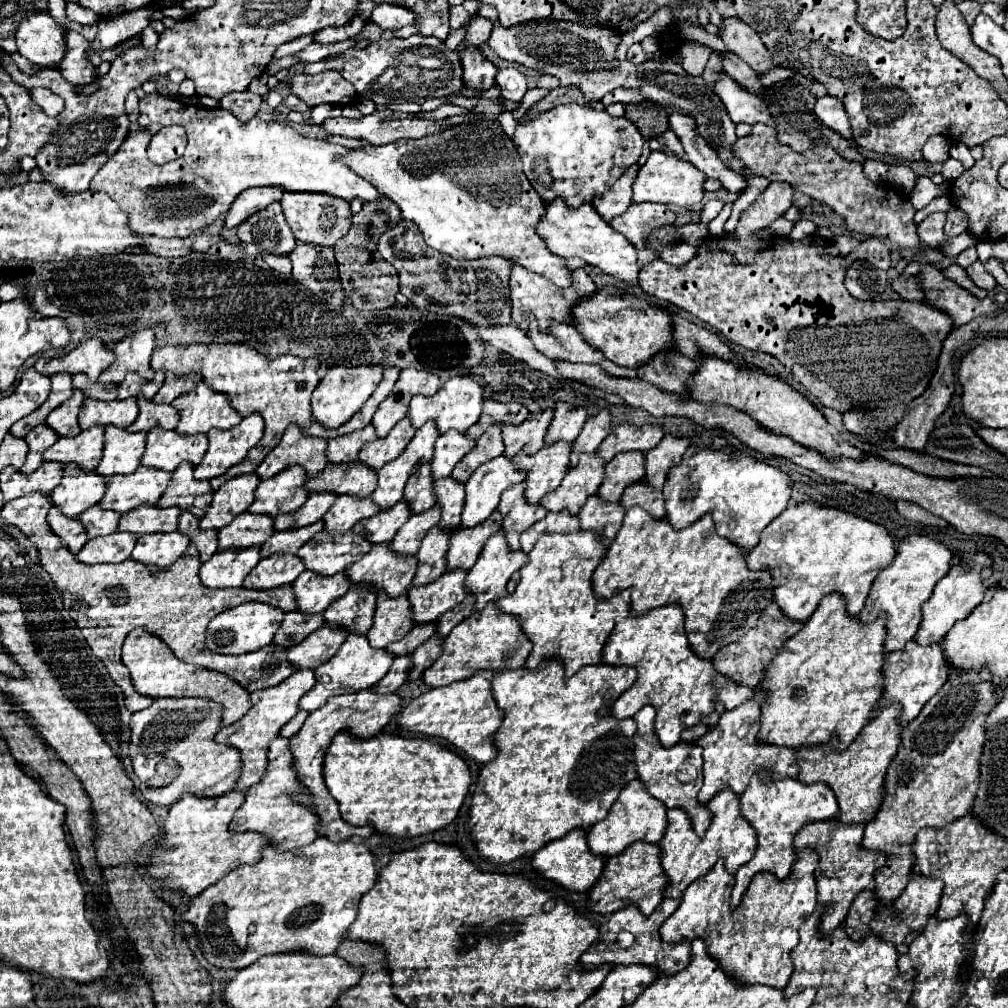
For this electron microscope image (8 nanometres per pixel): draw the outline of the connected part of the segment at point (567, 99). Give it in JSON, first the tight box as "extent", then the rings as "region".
{"extent":[536,85,592,111],"region":[[[566,85],[566,87],[558,87],[554,91],[550,91],[544,99],[540,99],[536,103],[536,111],[544,111],[544,109],[552,109],[554,105],[560,105],[560,103],[580,103],[580,105],[588,105],[592,101],[588,101],[582,93],[580,87],[572,87],[572,85]]]}

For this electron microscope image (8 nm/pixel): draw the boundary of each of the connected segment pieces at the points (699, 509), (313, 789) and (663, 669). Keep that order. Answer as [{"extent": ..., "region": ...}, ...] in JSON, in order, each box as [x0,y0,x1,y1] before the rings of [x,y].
[{"extent":[664,447,792,551],"region":[[[736,447],[704,449],[668,473],[668,481],[664,483],[666,519],[674,529],[682,529],[710,511],[714,515],[716,531],[750,551],[758,545],[762,529],[786,509],[790,493],[792,479],[780,469],[758,461]]]},{"extent":[292,687,400,841],"region":[[[376,687],[370,689],[360,689],[354,693],[344,693],[344,695],[334,695],[326,701],[324,707],[308,713],[302,729],[292,737],[292,751],[294,751],[294,769],[298,773],[298,777],[302,779],[302,783],[308,787],[310,795],[300,797],[302,803],[308,803],[314,807],[314,811],[320,817],[320,835],[330,837],[332,841],[344,841],[350,839],[354,835],[368,839],[374,835],[372,825],[364,825],[364,827],[354,827],[348,825],[340,811],[338,811],[338,803],[334,801],[334,797],[330,795],[330,791],[324,785],[324,777],[322,777],[322,769],[324,769],[324,757],[328,751],[328,745],[332,741],[332,737],[338,731],[352,731],[352,735],[356,737],[372,737],[376,733],[382,731],[382,727],[400,711],[400,695],[398,691],[394,693],[378,693]]]},{"extent":[602,603,752,747],"region":[[[678,603],[662,605],[642,615],[630,615],[622,619],[604,645],[602,661],[610,665],[634,665],[638,669],[636,683],[620,695],[610,713],[622,719],[632,717],[644,705],[654,705],[654,729],[660,743],[666,747],[676,745],[682,731],[700,723],[704,715],[714,711],[716,703],[732,709],[752,695],[750,687],[720,675],[712,659],[704,659],[692,651],[684,631],[684,613]]]}]

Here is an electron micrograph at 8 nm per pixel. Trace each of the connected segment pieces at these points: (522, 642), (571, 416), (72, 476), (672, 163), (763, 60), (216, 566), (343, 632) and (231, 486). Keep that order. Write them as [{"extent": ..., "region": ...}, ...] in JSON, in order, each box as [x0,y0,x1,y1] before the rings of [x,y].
[{"extent":[424,603,532,687],"region":[[[488,603],[484,609],[474,611],[468,619],[458,623],[450,635],[444,639],[442,655],[424,671],[424,683],[430,687],[444,687],[460,677],[472,675],[476,669],[508,669],[520,667],[526,663],[532,651],[530,639],[524,635],[520,627],[520,619],[510,613],[504,613],[496,607],[496,603]]]},{"extent":[546,403,588,443],"region":[[[556,403],[556,413],[554,413],[554,419],[548,427],[546,443],[556,443],[556,441],[572,443],[578,437],[586,419],[588,419],[588,413],[584,407],[572,407],[568,403]]]},{"extent":[52,463,106,517],"region":[[[70,463],[70,465],[66,465],[60,485],[52,491],[52,503],[58,505],[64,515],[78,517],[88,507],[100,503],[100,497],[104,497],[104,493],[106,493],[106,477],[100,477],[96,471],[84,471],[78,465]]]},{"extent":[632,151,706,207],"region":[[[652,151],[648,161],[640,167],[638,177],[632,185],[634,189],[634,203],[642,203],[642,201],[654,201],[654,203],[672,203],[672,205],[682,205],[682,207],[692,207],[696,203],[702,201],[704,197],[704,181],[706,175],[696,169],[690,161],[678,159],[676,155],[664,153],[664,151]]]},{"extent":[720,17,774,73],"region":[[[722,17],[720,39],[732,53],[744,59],[754,71],[764,73],[774,67],[772,57],[768,57],[768,49],[760,41],[758,33],[738,17]]]},{"extent":[200,547,260,587],"region":[[[260,547],[252,549],[222,549],[216,551],[210,561],[202,563],[200,579],[206,587],[240,587],[244,577],[260,561]]]},{"extent":[288,625,348,669],"region":[[[322,625],[320,629],[312,631],[300,645],[288,649],[288,661],[296,665],[296,669],[316,669],[318,665],[326,663],[340,645],[346,641],[348,629],[336,625]]]},{"extent":[200,473,260,529],"region":[[[256,473],[238,475],[238,477],[232,477],[230,481],[226,481],[214,493],[212,505],[200,521],[200,529],[222,529],[238,513],[246,511],[254,501],[258,483],[260,483],[260,477],[256,477]]]}]

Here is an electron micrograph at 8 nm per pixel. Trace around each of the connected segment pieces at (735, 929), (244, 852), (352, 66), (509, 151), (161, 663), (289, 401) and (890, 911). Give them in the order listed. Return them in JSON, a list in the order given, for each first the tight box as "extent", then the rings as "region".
[{"extent":[660,847,818,989],"region":[[[806,847],[804,857],[794,861],[786,879],[752,879],[740,905],[732,909],[730,891],[734,881],[724,859],[720,859],[704,877],[698,877],[688,885],[676,913],[660,927],[660,935],[668,943],[708,937],[708,953],[714,955],[720,965],[726,965],[726,973],[730,977],[736,977],[742,983],[764,983],[784,989],[794,971],[790,951],[798,945],[798,927],[818,907],[814,879],[816,867],[818,853]]]},{"extent":[148,789,270,897],"region":[[[232,789],[220,797],[198,797],[186,793],[170,807],[168,819],[164,821],[166,839],[160,841],[160,853],[152,855],[152,863],[148,867],[156,879],[166,879],[160,883],[162,887],[184,891],[186,895],[196,897],[236,865],[252,865],[254,861],[260,861],[264,847],[270,843],[268,837],[256,831],[230,831],[234,809],[238,809],[242,801],[244,791]]]},{"extent":[304,35,464,105],"region":[[[412,35],[408,39],[390,39],[378,41],[364,49],[348,49],[334,57],[326,57],[318,63],[306,63],[304,73],[316,75],[326,69],[336,69],[344,79],[352,81],[358,95],[372,99],[376,105],[388,103],[424,103],[432,97],[444,97],[460,91],[464,87],[462,81],[462,61],[456,49],[448,49],[444,41],[436,37]]]},{"extent":[338,119,570,287],"region":[[[476,119],[460,123],[440,135],[420,137],[418,141],[404,139],[388,145],[372,145],[364,139],[358,141],[362,143],[360,147],[350,149],[338,159],[348,165],[356,175],[372,183],[382,195],[392,199],[400,207],[402,217],[414,221],[416,227],[422,231],[426,245],[456,259],[502,255],[520,263],[528,271],[550,279],[558,287],[570,285],[570,269],[566,267],[564,259],[556,257],[536,235],[536,221],[544,213],[544,201],[528,183],[516,147],[512,139],[502,131],[498,121]]]},{"extent":[122,627,252,725],"region":[[[138,627],[128,633],[122,647],[122,661],[130,669],[136,691],[142,695],[150,695],[156,699],[158,697],[206,697],[212,701],[220,701],[224,705],[222,725],[230,725],[238,721],[252,707],[250,693],[238,681],[234,681],[226,673],[184,663],[174,655],[174,651],[160,637],[152,635],[144,627]]]},{"extent":[150,343,400,447],"region":[[[192,343],[192,345],[164,345],[164,347],[156,347],[152,353],[152,361],[150,361],[152,369],[164,369],[164,371],[172,371],[176,375],[182,373],[192,373],[198,371],[202,373],[202,377],[220,393],[228,393],[234,409],[246,417],[254,411],[262,413],[266,429],[264,429],[264,437],[260,441],[260,447],[276,447],[282,439],[282,433],[286,431],[286,427],[290,423],[298,423],[304,431],[304,435],[316,435],[316,437],[340,437],[344,433],[362,429],[364,425],[368,425],[372,421],[372,415],[376,411],[376,407],[380,405],[380,401],[384,397],[388,397],[388,393],[392,391],[400,369],[394,365],[388,365],[384,369],[384,377],[380,381],[380,385],[376,387],[376,391],[372,393],[372,397],[364,403],[364,407],[344,425],[334,427],[334,429],[326,429],[322,427],[318,421],[314,421],[312,417],[312,405],[310,405],[310,397],[312,391],[316,389],[316,383],[322,377],[324,365],[316,359],[302,359],[296,355],[280,355],[280,357],[268,357],[260,351],[256,351],[252,345],[248,343],[208,343],[208,345],[200,345],[200,343]]]},{"extent":[846,873,942,953],"region":[[[914,873],[910,877],[908,887],[904,889],[904,893],[894,899],[890,905],[884,905],[878,901],[876,897],[876,889],[864,889],[856,895],[856,899],[852,901],[850,913],[846,917],[846,929],[854,935],[854,937],[864,937],[864,933],[868,931],[868,927],[874,929],[874,933],[884,939],[884,941],[892,941],[898,949],[898,953],[906,953],[908,945],[912,943],[912,937],[916,937],[916,933],[920,933],[924,921],[928,921],[928,917],[932,913],[936,913],[938,905],[940,905],[940,897],[942,897],[942,881],[940,879],[932,879],[920,873]]]}]

